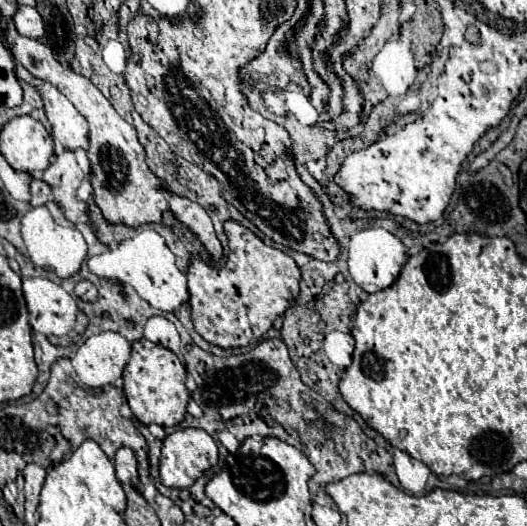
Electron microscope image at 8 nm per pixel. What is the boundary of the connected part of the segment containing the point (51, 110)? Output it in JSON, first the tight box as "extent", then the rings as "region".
{"extent":[19,65,87,149],"region":[[[19,65],[19,79],[27,81],[29,85],[37,87],[41,91],[41,99],[45,105],[45,113],[53,131],[53,137],[65,147],[65,149],[87,149],[87,121],[83,115],[73,107],[73,103],[51,83],[45,83],[43,79],[37,79],[29,75],[25,67]]]}

